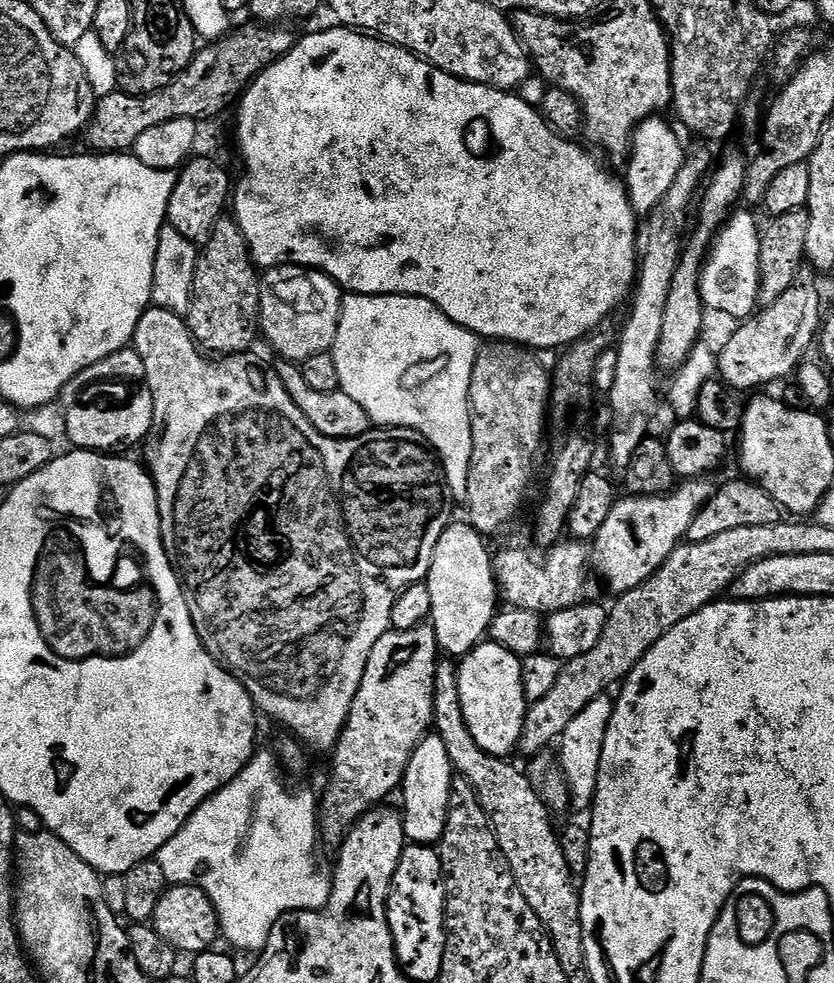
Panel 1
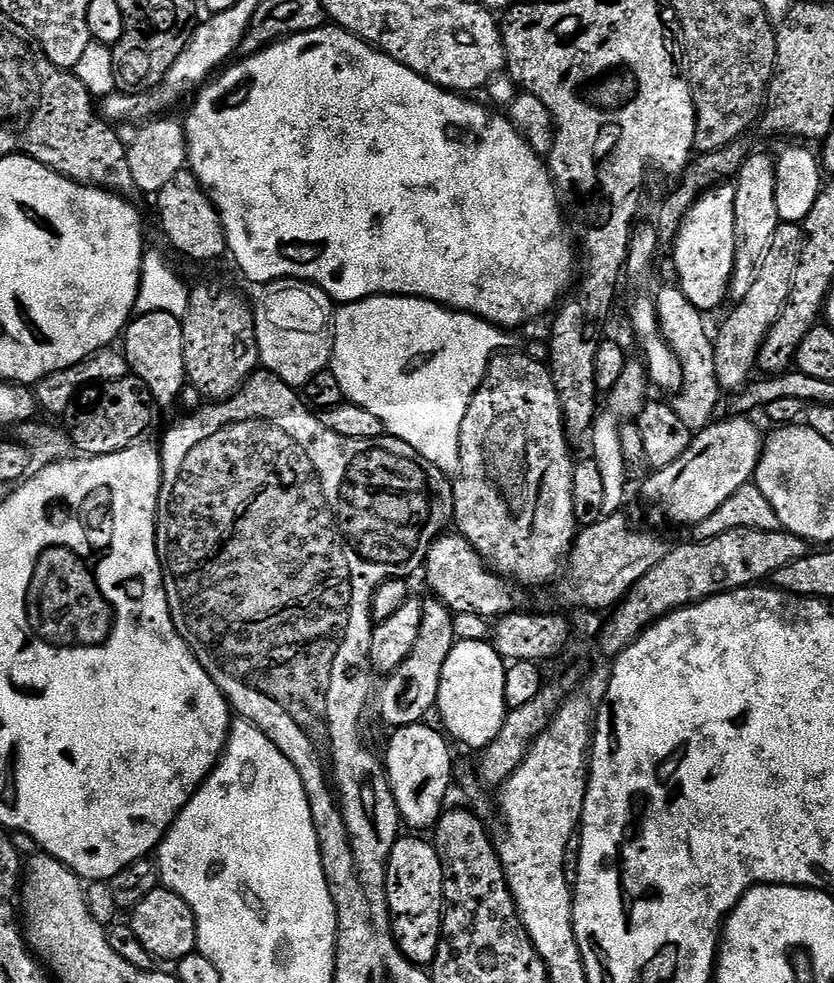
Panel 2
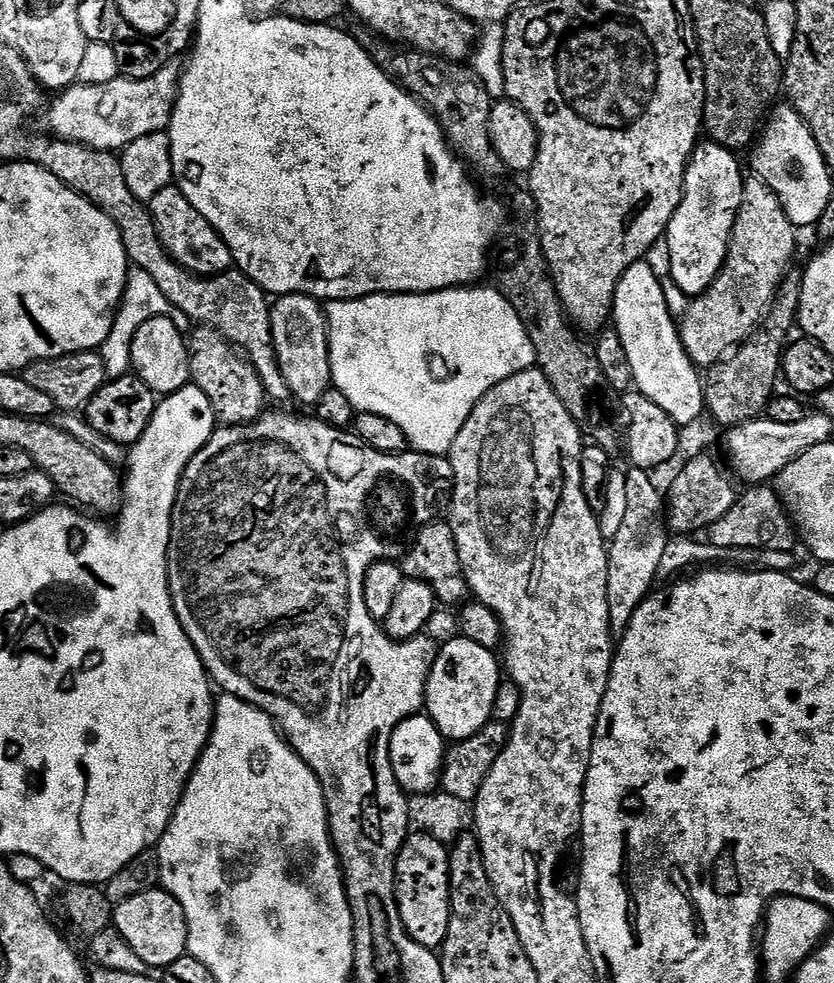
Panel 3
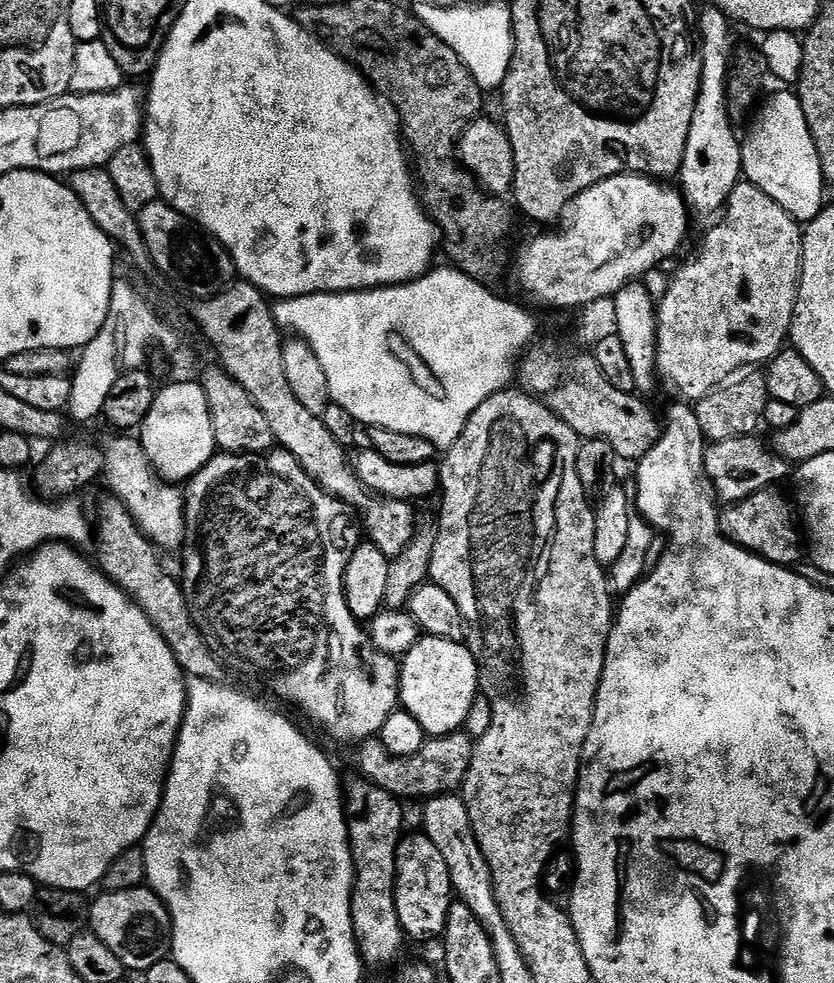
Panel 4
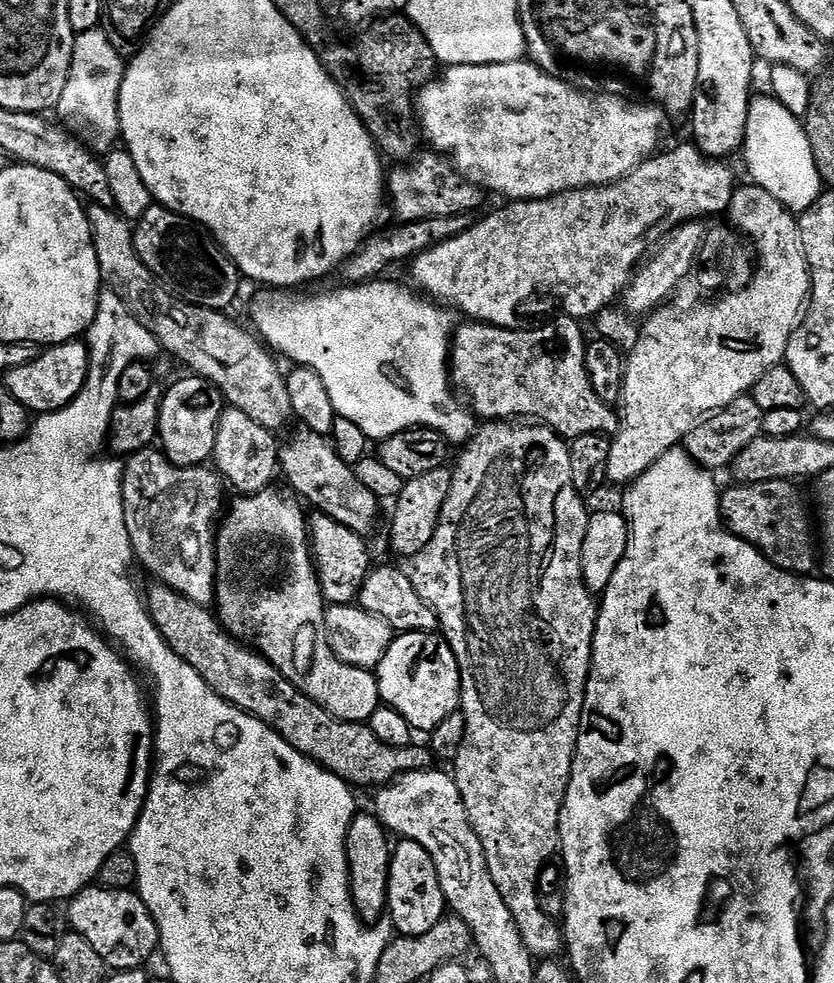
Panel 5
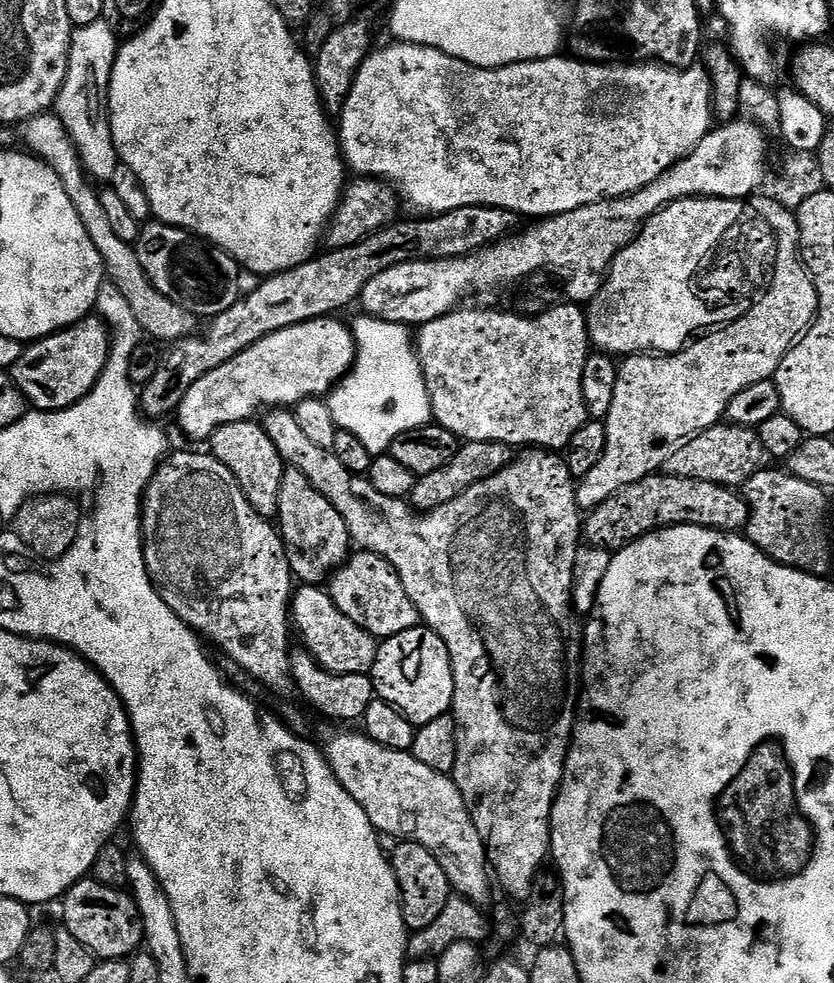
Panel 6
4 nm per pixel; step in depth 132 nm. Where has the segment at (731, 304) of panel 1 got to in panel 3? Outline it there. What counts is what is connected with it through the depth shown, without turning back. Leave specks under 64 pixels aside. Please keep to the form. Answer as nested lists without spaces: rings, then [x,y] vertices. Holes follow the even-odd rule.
[[[697,143],[688,158],[680,201],[666,229],[668,272],[673,286],[685,292],[688,298],[701,296],[720,275],[730,247],[730,232],[726,226],[733,223],[738,195],[746,183],[745,177],[740,177],[735,151],[720,144],[703,143]]]

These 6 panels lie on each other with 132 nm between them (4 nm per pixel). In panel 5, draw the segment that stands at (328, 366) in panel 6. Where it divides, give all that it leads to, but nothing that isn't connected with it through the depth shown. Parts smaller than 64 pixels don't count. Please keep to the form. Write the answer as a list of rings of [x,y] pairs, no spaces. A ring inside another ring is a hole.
[[[195,374],[189,380],[180,380],[164,393],[164,401],[160,403],[159,443],[169,460],[180,464],[183,468],[194,468],[205,463],[204,460],[216,450],[216,427],[220,424],[220,414],[226,407],[222,393],[213,384]]]

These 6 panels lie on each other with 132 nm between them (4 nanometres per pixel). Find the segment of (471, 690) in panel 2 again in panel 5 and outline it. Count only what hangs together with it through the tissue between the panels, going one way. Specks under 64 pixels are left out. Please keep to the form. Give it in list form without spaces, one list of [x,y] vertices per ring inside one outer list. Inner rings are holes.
[[[401,632],[374,670],[381,701],[393,708],[417,733],[430,734],[461,707],[460,670],[454,650],[436,632]]]

